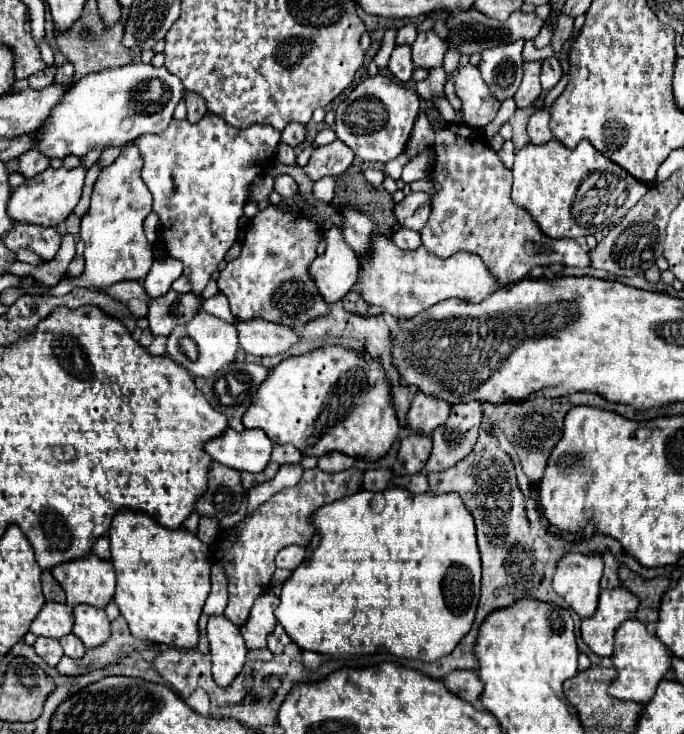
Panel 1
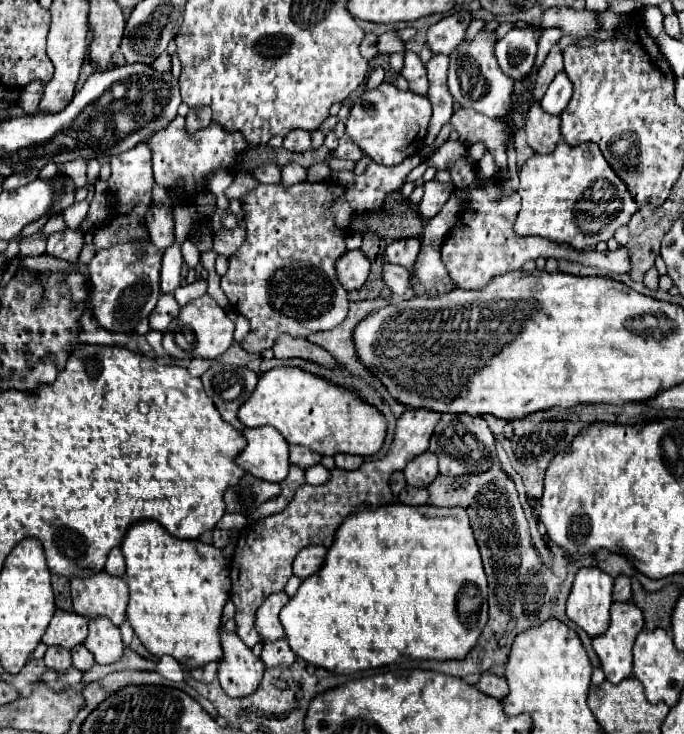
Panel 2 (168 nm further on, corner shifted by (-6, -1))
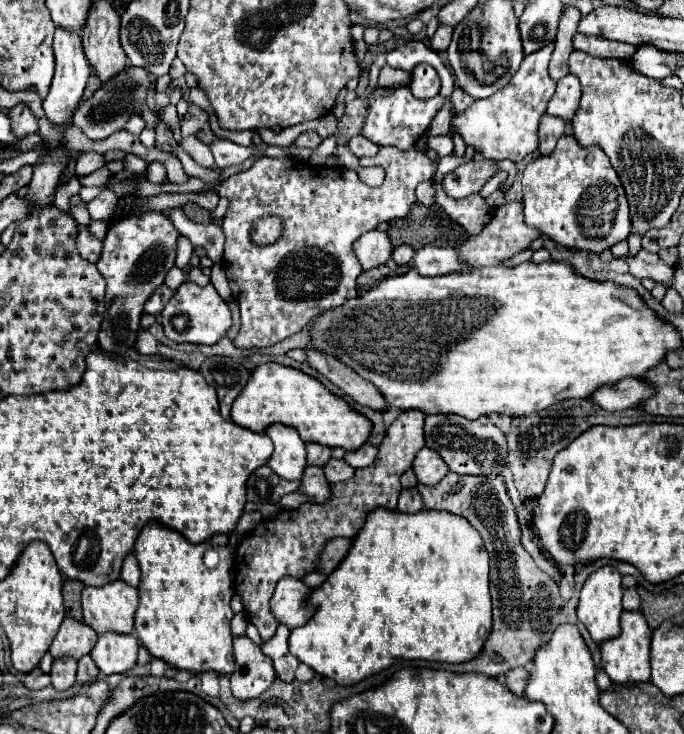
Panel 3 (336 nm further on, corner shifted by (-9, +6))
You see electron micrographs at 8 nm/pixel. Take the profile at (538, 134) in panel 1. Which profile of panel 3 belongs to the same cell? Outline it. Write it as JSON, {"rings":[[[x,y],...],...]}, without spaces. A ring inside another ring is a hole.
{"rings":[[[543,116],[541,124],[539,124],[539,152],[541,154],[551,154],[557,140],[565,134],[567,124],[565,120],[557,118],[557,116]]]}

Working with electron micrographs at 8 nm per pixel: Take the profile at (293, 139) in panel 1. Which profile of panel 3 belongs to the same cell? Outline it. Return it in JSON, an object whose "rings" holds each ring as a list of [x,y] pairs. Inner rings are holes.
{"rings":[[[303,132],[293,142],[295,148],[311,148],[311,150],[315,150],[319,144],[321,144],[321,138],[315,132]]]}

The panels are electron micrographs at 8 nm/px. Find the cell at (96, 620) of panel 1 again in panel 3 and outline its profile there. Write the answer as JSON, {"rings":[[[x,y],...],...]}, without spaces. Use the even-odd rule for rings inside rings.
{"rings":[[[107,632],[105,636],[99,636],[91,658],[103,674],[127,672],[137,662],[137,648],[139,640],[133,634],[117,636],[115,632]]]}

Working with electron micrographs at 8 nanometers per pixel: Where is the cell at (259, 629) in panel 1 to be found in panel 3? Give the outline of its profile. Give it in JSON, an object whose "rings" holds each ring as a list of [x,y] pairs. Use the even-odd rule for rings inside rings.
{"rings":[[[281,578],[271,598],[271,612],[275,620],[287,628],[297,628],[309,620],[309,610],[303,608],[309,588],[297,578]]]}

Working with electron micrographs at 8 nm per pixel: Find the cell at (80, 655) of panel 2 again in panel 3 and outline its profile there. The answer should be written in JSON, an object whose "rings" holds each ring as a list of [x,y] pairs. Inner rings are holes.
{"rings":[[[83,656],[77,664],[79,664],[79,668],[77,668],[77,680],[79,682],[89,682],[93,676],[99,674],[99,668],[97,668],[97,664],[93,664],[91,656]]]}

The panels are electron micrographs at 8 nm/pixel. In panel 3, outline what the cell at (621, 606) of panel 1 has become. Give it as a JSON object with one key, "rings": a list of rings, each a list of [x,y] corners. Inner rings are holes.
{"rings":[[[621,612],[621,634],[615,640],[607,640],[601,644],[603,654],[603,670],[609,678],[617,684],[639,684],[647,682],[649,672],[649,642],[651,642],[651,628],[647,626],[641,612]]]}

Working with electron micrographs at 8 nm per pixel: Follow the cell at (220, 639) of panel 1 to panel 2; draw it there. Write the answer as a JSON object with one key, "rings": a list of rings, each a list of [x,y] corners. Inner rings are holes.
{"rings":[[[222,631],[224,659],[220,661],[218,679],[228,697],[246,697],[260,687],[266,665],[238,639],[236,633]]]}

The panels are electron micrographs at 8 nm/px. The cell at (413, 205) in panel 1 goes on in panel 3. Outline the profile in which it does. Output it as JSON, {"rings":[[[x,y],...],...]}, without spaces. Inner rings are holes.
{"rings":[[[467,162],[457,166],[453,172],[449,172],[441,186],[447,196],[451,198],[465,198],[469,194],[475,194],[483,188],[483,182],[495,174],[495,168],[489,162]],[[485,176],[485,180],[483,180]]]}

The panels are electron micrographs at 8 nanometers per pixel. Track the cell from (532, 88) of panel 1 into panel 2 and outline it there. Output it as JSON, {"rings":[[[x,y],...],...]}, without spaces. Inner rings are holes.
{"rings":[[[558,45],[552,47],[552,51],[548,53],[544,67],[538,71],[538,79],[536,79],[536,87],[534,87],[534,97],[542,99],[548,85],[552,83],[552,79],[562,71],[562,51]]]}

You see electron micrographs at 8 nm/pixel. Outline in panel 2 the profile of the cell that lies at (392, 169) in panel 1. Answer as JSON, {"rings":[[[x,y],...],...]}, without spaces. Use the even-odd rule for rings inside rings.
{"rings":[[[418,155],[406,157],[402,163],[386,167],[376,161],[370,161],[366,171],[354,179],[350,185],[340,185],[336,181],[320,183],[296,183],[284,189],[280,183],[258,185],[246,199],[244,229],[246,241],[230,259],[228,271],[222,277],[222,291],[226,293],[230,305],[250,321],[250,333],[244,337],[240,347],[248,353],[260,355],[266,349],[272,349],[276,339],[284,333],[292,337],[308,337],[316,331],[334,329],[348,313],[348,291],[340,285],[336,277],[334,263],[346,253],[344,239],[348,237],[350,219],[356,213],[380,211],[384,209],[384,199],[392,191],[400,191],[406,183],[408,173],[418,167],[422,159]]]}

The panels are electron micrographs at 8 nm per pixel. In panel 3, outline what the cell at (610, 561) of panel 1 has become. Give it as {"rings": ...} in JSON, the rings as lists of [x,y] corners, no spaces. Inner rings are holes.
{"rings":[[[623,576],[623,608],[625,610],[639,610],[639,594],[635,590],[635,578]]]}

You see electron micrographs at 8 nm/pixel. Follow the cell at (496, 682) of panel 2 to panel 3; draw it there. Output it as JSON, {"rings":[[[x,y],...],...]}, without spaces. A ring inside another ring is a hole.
{"rings":[[[513,668],[505,674],[505,686],[517,694],[517,696],[523,696],[523,690],[525,690],[525,684],[527,684],[527,678],[529,678],[529,672],[527,668]]]}

